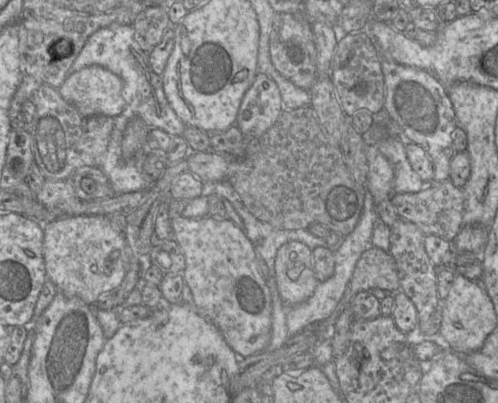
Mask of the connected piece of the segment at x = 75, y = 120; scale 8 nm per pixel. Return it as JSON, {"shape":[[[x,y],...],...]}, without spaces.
{"shape":[[[42,84],[30,99],[35,105],[35,115],[28,132],[31,136],[31,150],[34,163],[45,180],[60,181],[77,168],[99,167],[102,163],[114,127],[114,117],[84,117],[59,94],[58,89]]]}

